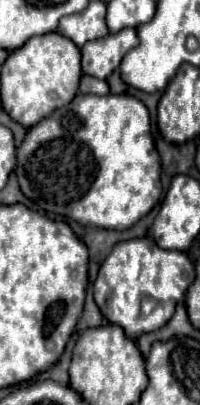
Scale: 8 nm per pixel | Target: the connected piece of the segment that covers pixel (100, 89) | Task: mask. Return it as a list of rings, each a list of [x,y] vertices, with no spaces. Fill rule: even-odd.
[[[83,75],[81,77],[81,93],[93,93],[93,95],[107,95],[109,93],[109,85],[103,79],[91,77],[91,75]]]

